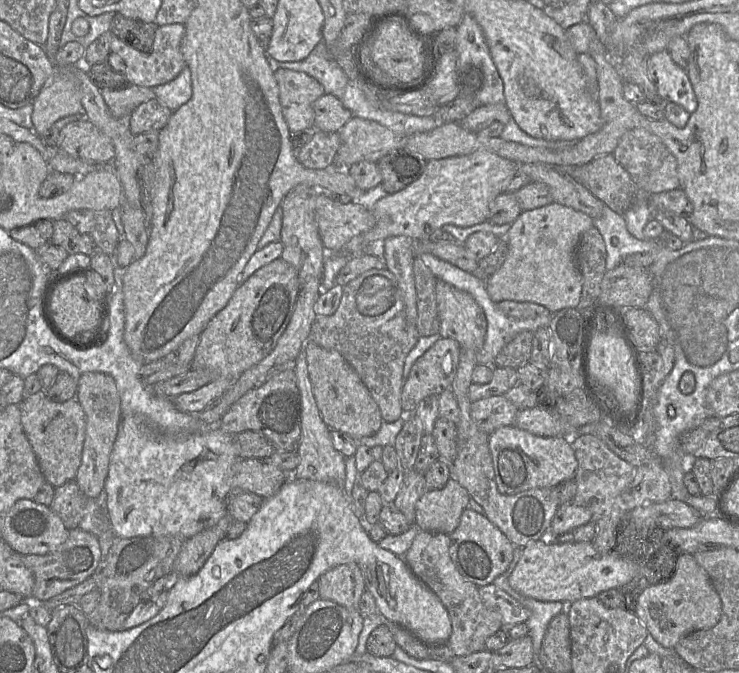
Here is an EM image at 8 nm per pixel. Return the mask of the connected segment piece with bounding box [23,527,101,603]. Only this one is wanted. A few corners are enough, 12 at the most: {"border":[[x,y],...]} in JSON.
{"border":[[77,527],[55,551],[23,555],[32,602],[91,577],[97,536]]}

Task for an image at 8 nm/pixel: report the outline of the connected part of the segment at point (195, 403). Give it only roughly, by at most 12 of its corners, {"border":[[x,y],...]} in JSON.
{"border":[[219,378],[172,401],[197,414],[221,396],[235,378]]}

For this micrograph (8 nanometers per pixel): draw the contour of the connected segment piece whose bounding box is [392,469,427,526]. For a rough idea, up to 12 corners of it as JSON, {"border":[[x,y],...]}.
{"border":[[407,470],[392,506],[415,524],[416,503],[426,491],[424,474]]}

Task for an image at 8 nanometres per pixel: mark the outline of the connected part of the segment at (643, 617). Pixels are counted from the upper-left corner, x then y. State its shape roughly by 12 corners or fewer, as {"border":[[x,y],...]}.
{"border":[[683,553],[672,581],[639,597],[636,615],[665,648],[714,627],[721,600]]}

